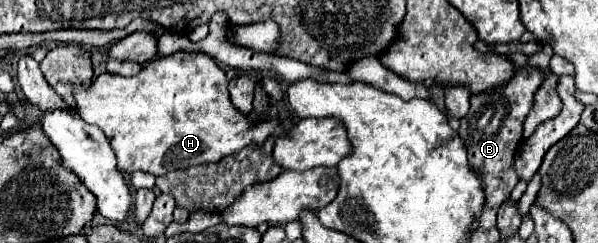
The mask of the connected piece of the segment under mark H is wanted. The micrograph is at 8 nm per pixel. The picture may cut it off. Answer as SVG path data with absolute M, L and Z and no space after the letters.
M177 52L165 58L157 58L143 66L143 70L133 78L123 78L115 74L101 74L91 88L77 88L75 90L75 102L79 116L99 126L107 140L111 142L111 148L117 156L117 166L121 172L131 174L135 170L149 172L155 176L189 168L195 164L207 164L207 162L219 162L225 156L239 152L241 148L255 144L263 146L263 142L273 136L285 136L285 128L279 120L249 120L243 112L235 110L231 104L231 96L227 90L227 76L217 66L217 62L207 54L191 54L191 52Z

